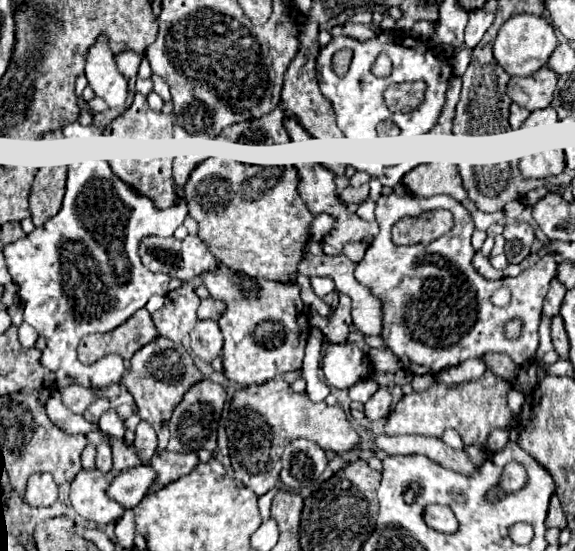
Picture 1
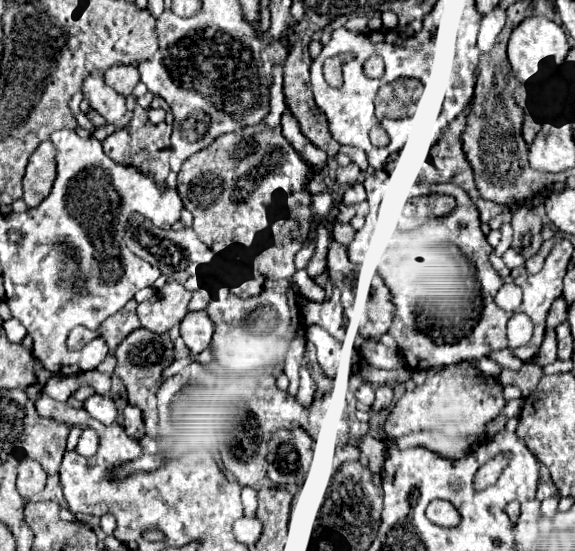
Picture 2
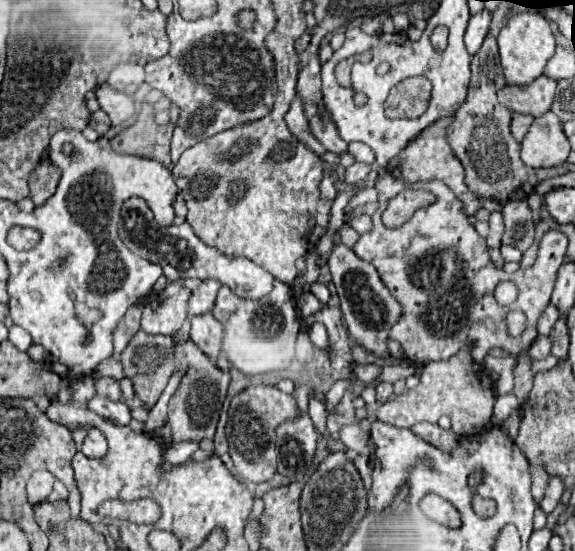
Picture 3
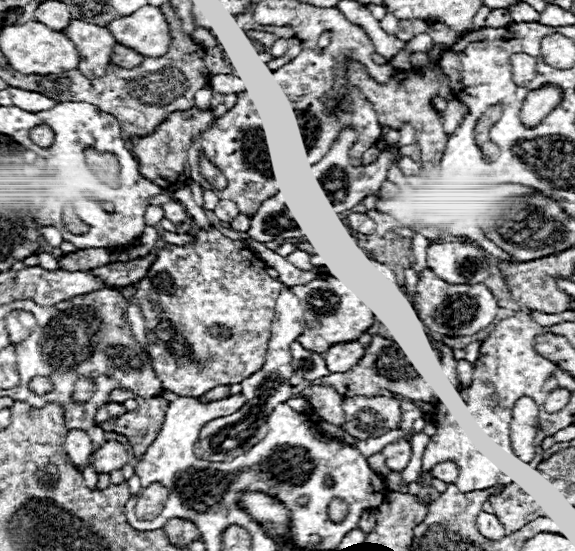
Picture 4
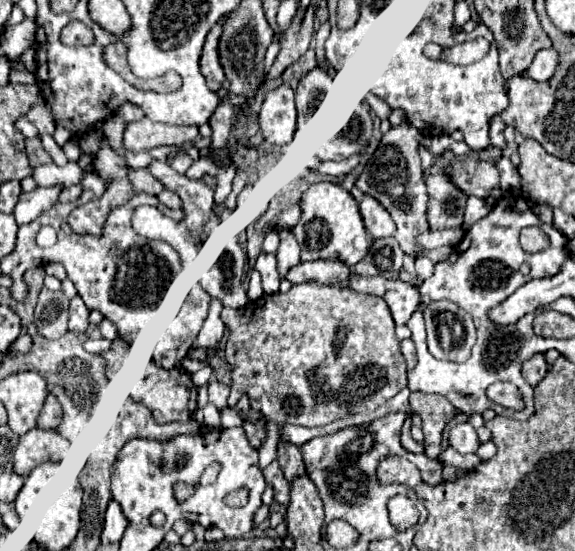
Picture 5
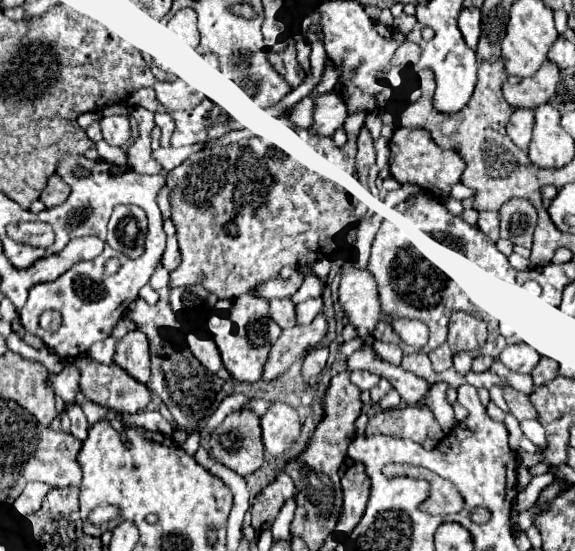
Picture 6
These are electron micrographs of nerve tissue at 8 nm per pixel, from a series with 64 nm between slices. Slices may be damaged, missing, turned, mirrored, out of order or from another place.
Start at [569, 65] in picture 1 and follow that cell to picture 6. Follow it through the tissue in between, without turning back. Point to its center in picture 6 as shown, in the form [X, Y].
[564, 54]

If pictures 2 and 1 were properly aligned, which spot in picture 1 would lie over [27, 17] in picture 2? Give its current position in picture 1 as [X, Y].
[32, 2]

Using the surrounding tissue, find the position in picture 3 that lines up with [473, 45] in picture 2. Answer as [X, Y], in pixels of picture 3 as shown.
[464, 44]

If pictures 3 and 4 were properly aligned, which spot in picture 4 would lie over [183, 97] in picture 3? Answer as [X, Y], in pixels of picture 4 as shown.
[103, 384]

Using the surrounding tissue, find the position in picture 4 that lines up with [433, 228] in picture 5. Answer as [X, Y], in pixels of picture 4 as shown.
[342, 410]

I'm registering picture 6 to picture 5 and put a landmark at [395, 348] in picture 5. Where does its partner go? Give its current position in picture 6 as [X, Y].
[179, 213]

